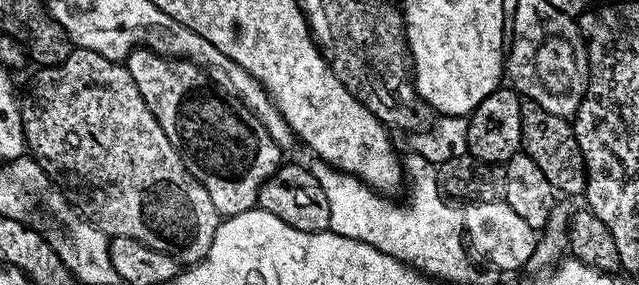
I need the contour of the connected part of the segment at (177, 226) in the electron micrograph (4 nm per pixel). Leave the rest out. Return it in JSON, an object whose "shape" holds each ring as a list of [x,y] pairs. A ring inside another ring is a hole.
{"shape":[[[76,48],[66,58],[66,62],[56,64],[53,68],[40,68],[37,73],[36,81],[32,84],[32,100],[23,101],[20,109],[20,121],[24,124],[24,143],[27,151],[44,167],[45,174],[57,185],[64,184],[63,191],[73,209],[85,220],[98,226],[98,230],[105,232],[109,238],[114,236],[134,238],[134,242],[142,242],[142,246],[150,246],[150,250],[162,250],[162,254],[170,254],[181,265],[191,266],[206,258],[222,219],[220,212],[214,210],[214,202],[210,202],[210,194],[206,194],[202,182],[195,180],[186,170],[178,150],[174,150],[170,138],[166,138],[162,126],[158,126],[150,106],[146,106],[142,94],[138,94],[138,86],[134,86],[134,78],[130,78],[127,67],[110,58],[102,58],[102,54],[94,54],[85,48]]]}

